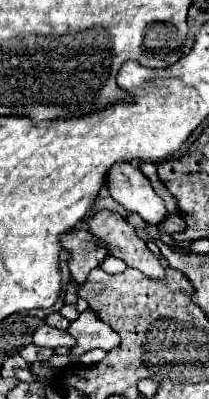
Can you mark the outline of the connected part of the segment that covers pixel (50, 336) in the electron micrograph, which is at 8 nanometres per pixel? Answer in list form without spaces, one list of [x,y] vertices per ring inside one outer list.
[[[40,326],[34,332],[34,344],[36,346],[44,346],[44,348],[58,348],[58,346],[68,346],[72,348],[76,344],[76,340],[66,332],[66,330],[58,330],[52,326]]]

